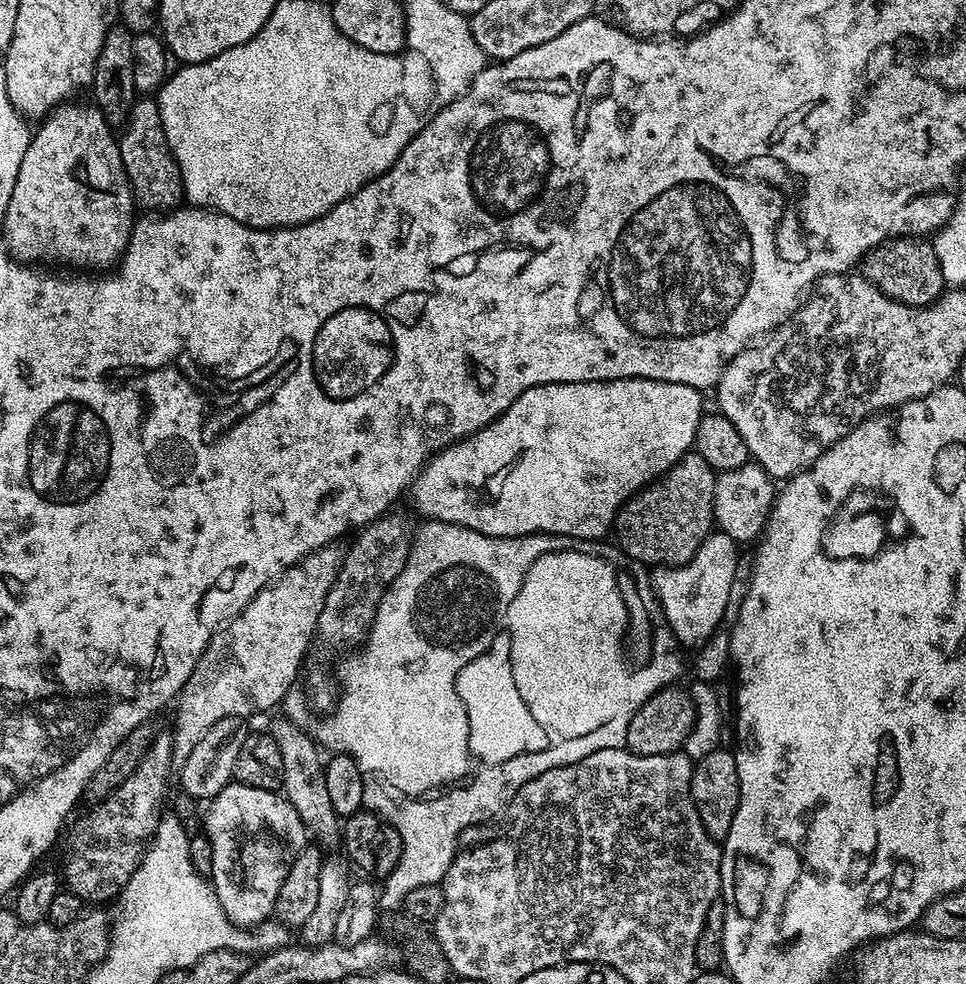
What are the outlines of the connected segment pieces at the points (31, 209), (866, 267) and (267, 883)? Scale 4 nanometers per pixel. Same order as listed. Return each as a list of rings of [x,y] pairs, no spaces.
[[[61,106],[55,109],[54,114],[49,115],[43,121],[40,130],[29,139],[28,149],[22,158],[22,166],[18,170],[18,182],[14,182],[14,194],[10,198],[10,206],[2,218],[4,224],[4,236],[6,247],[13,257],[20,262],[36,262],[32,260],[61,260],[64,264],[85,264],[88,268],[104,268],[107,264],[115,265],[123,257],[128,249],[128,241],[132,239],[134,227],[134,215],[132,216],[132,183],[128,181],[128,172],[120,157],[120,146],[117,137],[111,136],[114,132],[113,125],[108,123],[103,111],[99,107],[92,108],[68,108],[72,106]]]
[[[897,238],[878,245],[865,254],[858,265],[859,275],[870,281],[883,296],[911,308],[925,308],[939,300],[946,285],[942,266],[931,243],[924,238]]]
[[[229,782],[207,801],[208,813],[204,816],[204,832],[212,847],[212,876],[210,883],[216,889],[224,913],[232,923],[245,929],[255,929],[255,924],[263,922],[276,911],[276,899],[282,882],[288,876],[293,860],[306,847],[306,829],[298,811],[294,810],[288,799],[273,790],[262,790],[249,784]]]

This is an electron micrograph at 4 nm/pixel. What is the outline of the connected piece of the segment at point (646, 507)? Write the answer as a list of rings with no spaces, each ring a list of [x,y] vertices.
[[[690,450],[660,479],[635,492],[620,507],[614,525],[615,543],[627,559],[640,566],[688,563],[714,528],[712,503],[716,478],[717,473],[708,465],[706,458]]]

